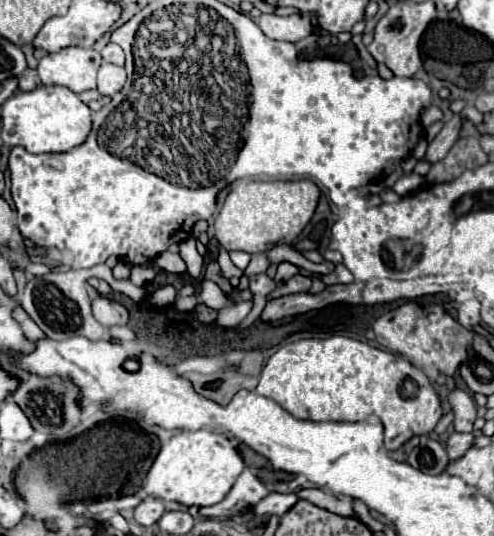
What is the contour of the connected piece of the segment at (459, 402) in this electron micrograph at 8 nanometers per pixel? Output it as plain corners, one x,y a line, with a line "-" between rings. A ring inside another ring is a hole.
454,389
448,399
450,399
450,405
454,409
454,423
452,423
454,429
460,431
460,433
472,433
474,421
476,421
474,399
460,389

